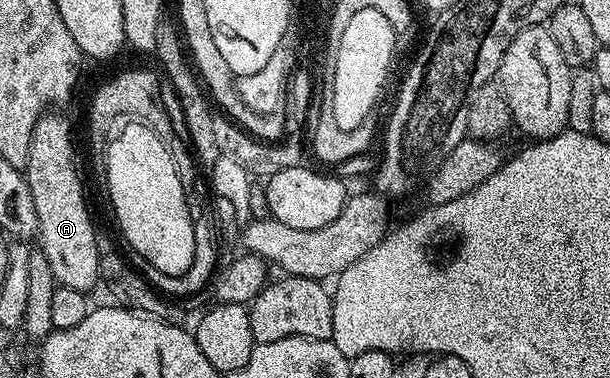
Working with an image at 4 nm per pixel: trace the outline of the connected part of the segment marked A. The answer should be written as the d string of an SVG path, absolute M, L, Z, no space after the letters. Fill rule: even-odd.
M59 111L44 112L37 119L29 141L25 176L31 188L33 203L37 207L37 245L48 260L56 282L73 287L73 291L91 291L101 281L97 230L87 210L87 197L83 194L83 181L79 178L79 165L75 162L71 125Z

